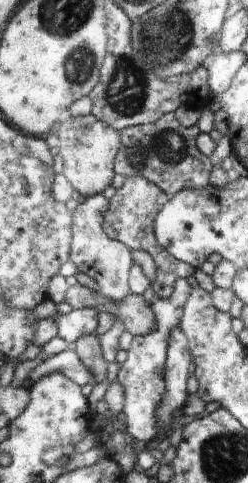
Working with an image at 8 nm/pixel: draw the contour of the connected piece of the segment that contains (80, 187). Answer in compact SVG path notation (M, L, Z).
M94 115L86 117L64 117L58 125L56 135L60 137L58 153L64 159L64 175L70 179L74 189L80 195L94 197L100 195L114 177L114 161L116 155L122 151L122 131L114 129L110 123L102 123Z

